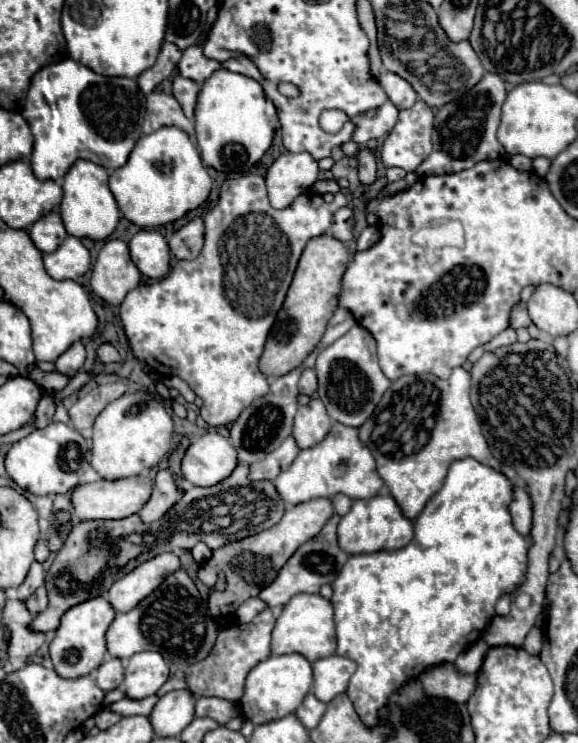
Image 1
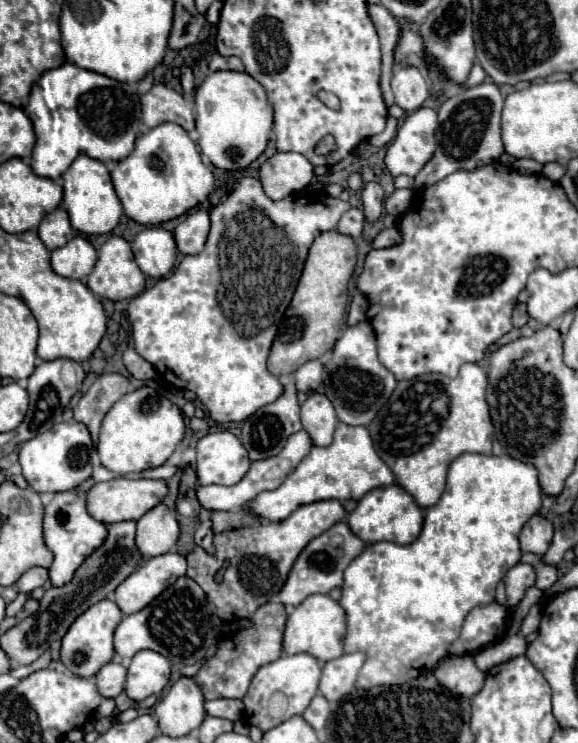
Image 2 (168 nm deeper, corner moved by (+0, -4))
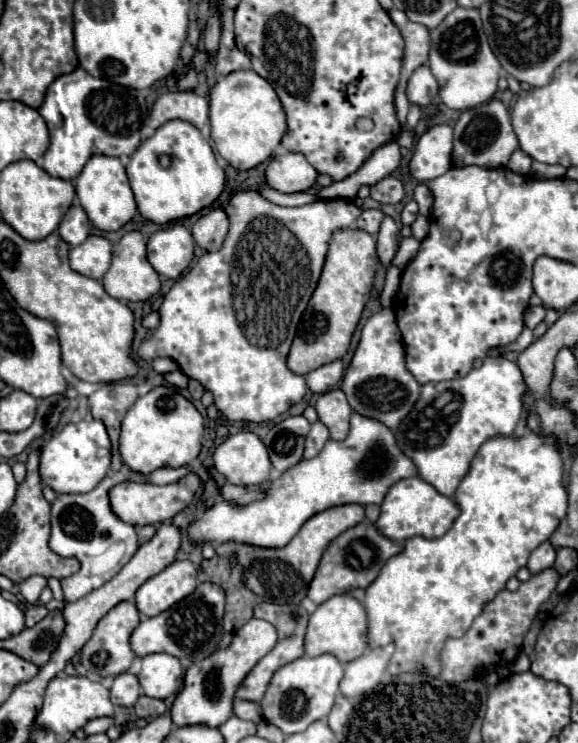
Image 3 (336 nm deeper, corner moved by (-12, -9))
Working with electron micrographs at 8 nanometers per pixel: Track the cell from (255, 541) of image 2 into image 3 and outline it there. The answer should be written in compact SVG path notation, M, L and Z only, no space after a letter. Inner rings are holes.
M340 505L326 509L314 517L310 517L302 529L294 535L294 539L282 549L260 549L242 543L224 543L216 547L216 555L210 561L204 561L198 579L218 583L226 591L226 613L224 613L224 633L234 633L246 621L252 619L252 609L256 603L292 603L298 605L306 593L308 585L314 577L314 571L320 563L320 557L328 543L336 539L344 529L358 525L364 519L362 505Z

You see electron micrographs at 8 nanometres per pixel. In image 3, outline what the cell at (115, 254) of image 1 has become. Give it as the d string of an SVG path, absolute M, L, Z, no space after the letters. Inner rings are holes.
M140 231L126 233L116 245L114 245L114 257L108 273L102 279L102 285L106 293L118 301L146 301L154 297L160 291L160 277L154 271L154 267L146 259L146 241Z

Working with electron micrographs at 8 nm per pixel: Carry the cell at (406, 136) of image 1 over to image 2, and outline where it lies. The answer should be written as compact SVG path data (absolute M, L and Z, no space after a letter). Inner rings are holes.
M418 108L404 118L398 134L386 150L384 164L392 176L416 176L434 154L436 110Z

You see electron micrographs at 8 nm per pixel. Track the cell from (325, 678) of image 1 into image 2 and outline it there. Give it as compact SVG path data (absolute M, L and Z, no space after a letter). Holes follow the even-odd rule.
M354 652L354 654L342 654L340 658L326 662L322 666L318 692L326 700L340 700L342 696L346 696L352 690L364 660L366 660L364 652Z

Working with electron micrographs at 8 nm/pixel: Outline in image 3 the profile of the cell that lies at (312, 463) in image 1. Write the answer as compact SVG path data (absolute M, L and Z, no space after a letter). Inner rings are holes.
M352 411L346 439L328 439L316 457L302 459L286 473L260 485L260 491L264 491L262 499L242 507L232 507L224 499L218 501L204 511L200 519L188 525L188 539L196 547L202 547L206 541L216 545L236 541L256 547L284 547L312 515L346 503L380 505L386 491L396 481L412 475L416 475L416 465L396 445L394 431L386 425L380 425L380 421L360 417L360 413Z

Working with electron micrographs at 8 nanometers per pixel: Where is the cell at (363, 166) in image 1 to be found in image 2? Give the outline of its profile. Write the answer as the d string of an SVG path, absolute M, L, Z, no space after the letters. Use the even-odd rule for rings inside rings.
M368 182L362 188L362 204L364 204L364 214L368 220L376 220L382 214L382 202L384 202L384 192L378 182Z

